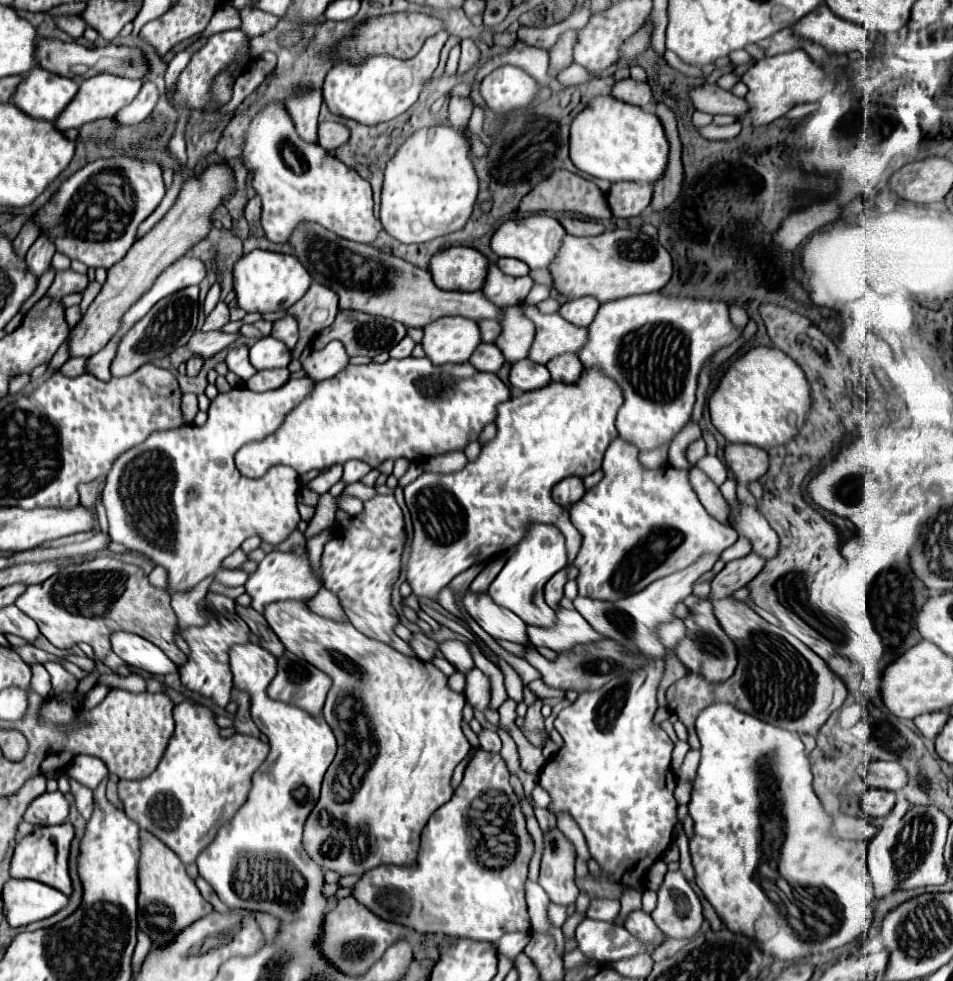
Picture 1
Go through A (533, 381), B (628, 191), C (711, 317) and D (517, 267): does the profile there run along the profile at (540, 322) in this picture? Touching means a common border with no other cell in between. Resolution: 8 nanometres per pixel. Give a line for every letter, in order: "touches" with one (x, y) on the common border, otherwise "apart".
A: touches (535, 362)
B: apart
C: touches (584, 343)
D: apart

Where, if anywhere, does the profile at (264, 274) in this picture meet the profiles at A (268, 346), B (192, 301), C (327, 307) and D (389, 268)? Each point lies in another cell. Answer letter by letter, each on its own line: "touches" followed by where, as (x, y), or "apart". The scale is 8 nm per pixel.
A: apart
B: apart
C: touches (302, 296)
D: touches (303, 266)

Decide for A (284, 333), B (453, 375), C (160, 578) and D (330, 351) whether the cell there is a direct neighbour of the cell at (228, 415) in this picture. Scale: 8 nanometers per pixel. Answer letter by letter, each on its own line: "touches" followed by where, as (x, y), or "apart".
A: apart
B: touches (265, 438)
C: touches (167, 574)
D: touches (311, 378)

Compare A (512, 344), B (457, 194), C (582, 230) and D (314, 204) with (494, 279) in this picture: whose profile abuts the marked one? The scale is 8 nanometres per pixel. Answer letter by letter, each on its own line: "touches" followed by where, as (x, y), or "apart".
A: touches (512, 305)
B: apart
C: apart
D: apart

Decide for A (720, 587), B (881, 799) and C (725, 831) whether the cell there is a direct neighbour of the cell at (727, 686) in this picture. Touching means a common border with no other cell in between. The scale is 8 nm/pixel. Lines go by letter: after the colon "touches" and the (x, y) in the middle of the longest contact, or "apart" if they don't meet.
A: touches (721, 598)
B: apart
C: touches (742, 712)

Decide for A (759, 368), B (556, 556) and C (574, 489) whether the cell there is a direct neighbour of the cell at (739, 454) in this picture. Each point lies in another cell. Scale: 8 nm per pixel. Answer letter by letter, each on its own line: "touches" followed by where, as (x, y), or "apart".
A: touches (748, 444)
B: apart
C: apart

